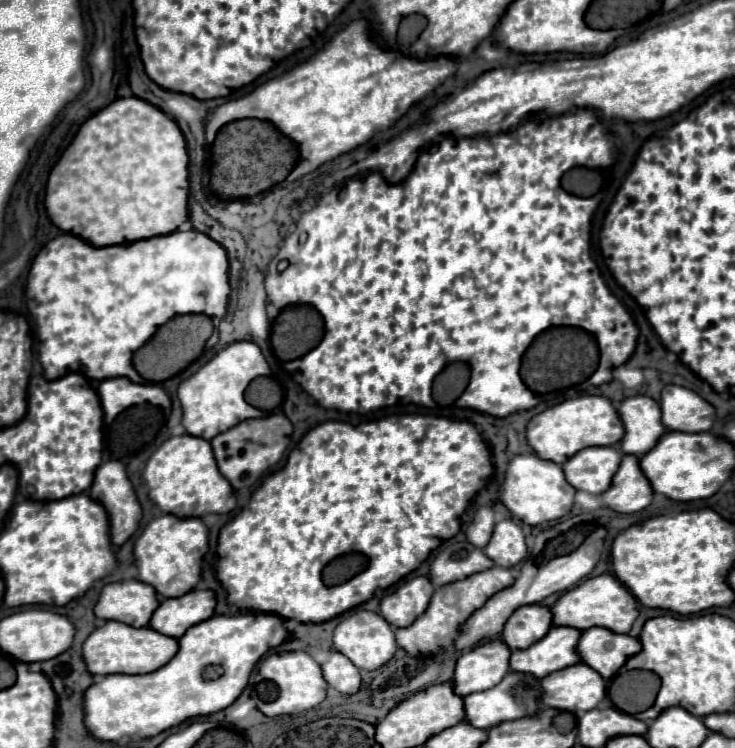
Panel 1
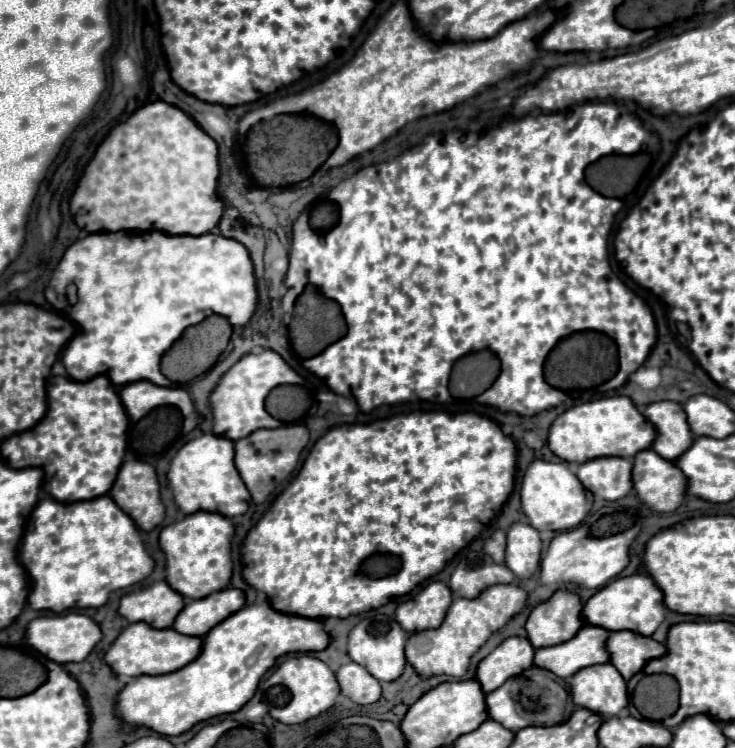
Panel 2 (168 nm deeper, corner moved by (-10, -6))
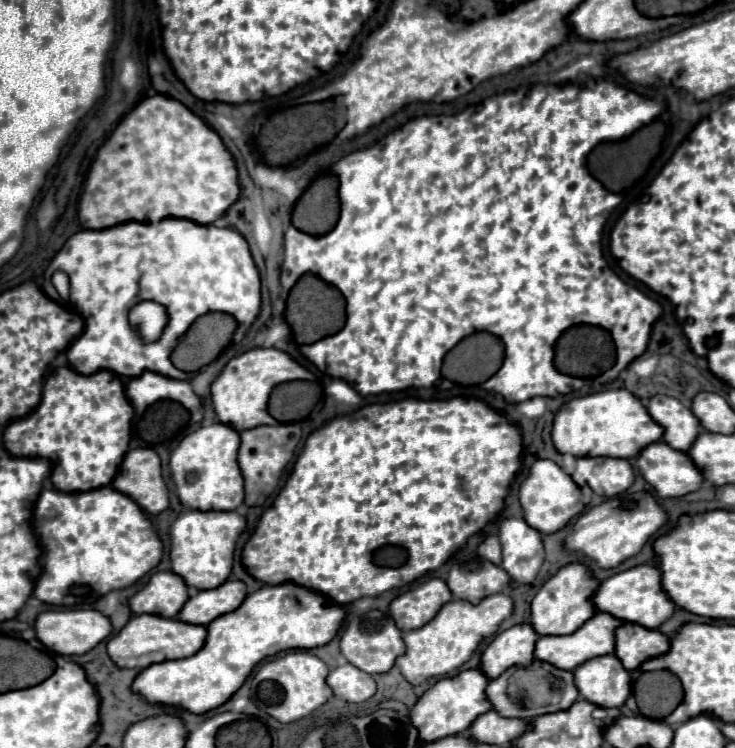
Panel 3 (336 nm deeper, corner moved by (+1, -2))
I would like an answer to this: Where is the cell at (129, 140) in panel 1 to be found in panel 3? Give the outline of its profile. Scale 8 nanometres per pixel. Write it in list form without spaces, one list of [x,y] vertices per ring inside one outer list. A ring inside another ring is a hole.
[[[155,94],[141,100],[99,148],[79,200],[79,224],[89,230],[103,230],[129,220],[159,222],[163,218],[185,218],[197,224],[211,224],[237,200],[237,196],[237,168],[217,132],[181,102]]]

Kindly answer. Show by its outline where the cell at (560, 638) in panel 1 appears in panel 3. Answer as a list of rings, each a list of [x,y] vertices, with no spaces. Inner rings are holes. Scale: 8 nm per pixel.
[[[597,612],[593,618],[589,618],[579,630],[567,636],[541,636],[535,644],[535,658],[549,662],[561,670],[575,670],[579,664],[583,664],[589,658],[605,656],[613,652],[613,630],[623,624],[621,620],[613,618],[611,614]]]

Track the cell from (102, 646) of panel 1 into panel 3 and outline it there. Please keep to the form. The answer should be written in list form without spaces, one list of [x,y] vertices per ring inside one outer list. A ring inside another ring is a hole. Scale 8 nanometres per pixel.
[[[153,614],[133,616],[123,630],[107,642],[107,654],[119,668],[137,668],[143,670],[151,664],[159,664],[163,660],[177,660],[193,656],[205,644],[207,630],[203,626],[185,624],[179,620],[167,620]]]

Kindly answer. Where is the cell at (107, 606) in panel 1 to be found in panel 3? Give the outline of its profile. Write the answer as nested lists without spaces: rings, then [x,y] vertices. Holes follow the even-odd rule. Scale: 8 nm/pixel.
[[[155,572],[143,590],[129,598],[129,608],[133,614],[157,614],[163,618],[175,618],[187,598],[187,586],[177,574]]]

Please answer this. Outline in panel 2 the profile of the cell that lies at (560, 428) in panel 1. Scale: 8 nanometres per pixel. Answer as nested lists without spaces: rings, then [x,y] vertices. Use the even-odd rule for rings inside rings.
[[[610,396],[592,400],[580,406],[574,406],[560,414],[552,426],[548,436],[550,450],[566,460],[566,462],[586,462],[602,456],[622,456],[622,458],[634,458],[640,450],[646,450],[656,440],[658,432],[654,424],[650,424],[634,406],[634,402],[628,396]]]

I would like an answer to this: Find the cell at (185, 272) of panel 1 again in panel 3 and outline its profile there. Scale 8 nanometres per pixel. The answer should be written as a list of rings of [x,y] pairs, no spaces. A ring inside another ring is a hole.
[[[165,218],[161,222],[125,222],[105,230],[79,230],[73,234],[49,264],[49,274],[61,270],[71,280],[69,304],[85,318],[83,332],[67,346],[67,360],[79,374],[93,374],[99,370],[115,372],[123,378],[135,378],[143,372],[157,372],[175,380],[189,380],[191,374],[177,370],[169,354],[177,344],[177,338],[187,332],[191,322],[207,312],[231,314],[243,328],[249,328],[259,314],[261,306],[261,282],[249,246],[241,234],[233,228],[217,228],[213,224],[201,226],[191,220]],[[143,300],[163,304],[169,322],[155,342],[145,342],[137,328],[129,322],[129,310]]]

